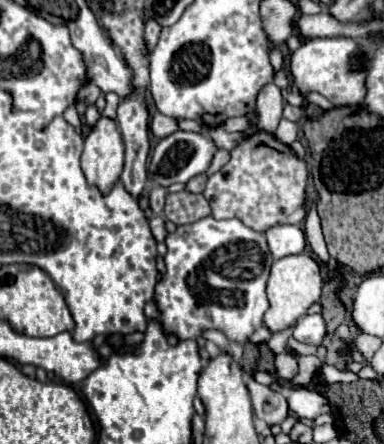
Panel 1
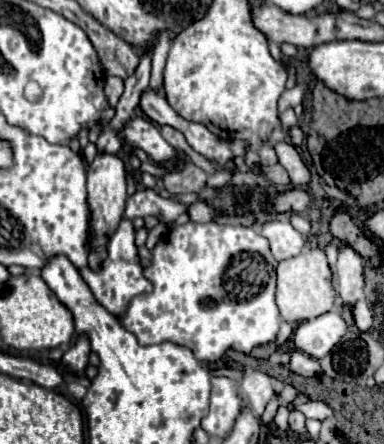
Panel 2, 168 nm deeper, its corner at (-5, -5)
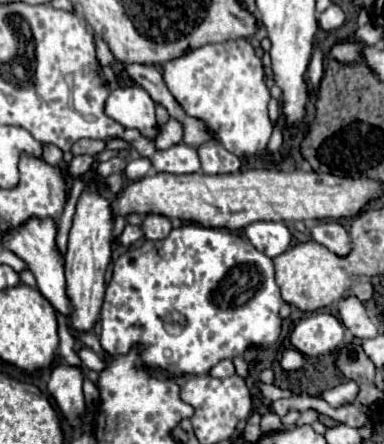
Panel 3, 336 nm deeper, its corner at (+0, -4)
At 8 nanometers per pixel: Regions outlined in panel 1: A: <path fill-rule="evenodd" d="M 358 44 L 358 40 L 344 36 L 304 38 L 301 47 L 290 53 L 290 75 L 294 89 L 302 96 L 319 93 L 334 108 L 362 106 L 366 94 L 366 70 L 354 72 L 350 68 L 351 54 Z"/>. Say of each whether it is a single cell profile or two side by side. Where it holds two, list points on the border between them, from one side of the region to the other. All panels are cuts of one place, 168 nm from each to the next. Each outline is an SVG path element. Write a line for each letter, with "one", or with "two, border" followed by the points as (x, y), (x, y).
A: one

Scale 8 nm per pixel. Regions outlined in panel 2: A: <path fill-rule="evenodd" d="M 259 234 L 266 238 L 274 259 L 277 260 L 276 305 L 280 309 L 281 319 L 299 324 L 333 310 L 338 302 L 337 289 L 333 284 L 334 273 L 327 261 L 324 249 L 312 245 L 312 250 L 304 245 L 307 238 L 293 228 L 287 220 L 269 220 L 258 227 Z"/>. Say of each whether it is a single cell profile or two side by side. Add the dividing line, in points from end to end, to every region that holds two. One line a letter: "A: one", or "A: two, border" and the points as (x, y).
A: two, border (306, 247), (297, 254), (281, 259), (278, 262)

